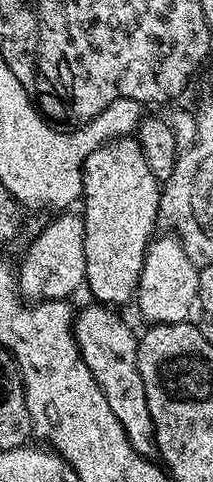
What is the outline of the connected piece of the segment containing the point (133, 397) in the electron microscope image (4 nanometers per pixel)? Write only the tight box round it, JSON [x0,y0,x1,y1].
[74,303,158,459]

